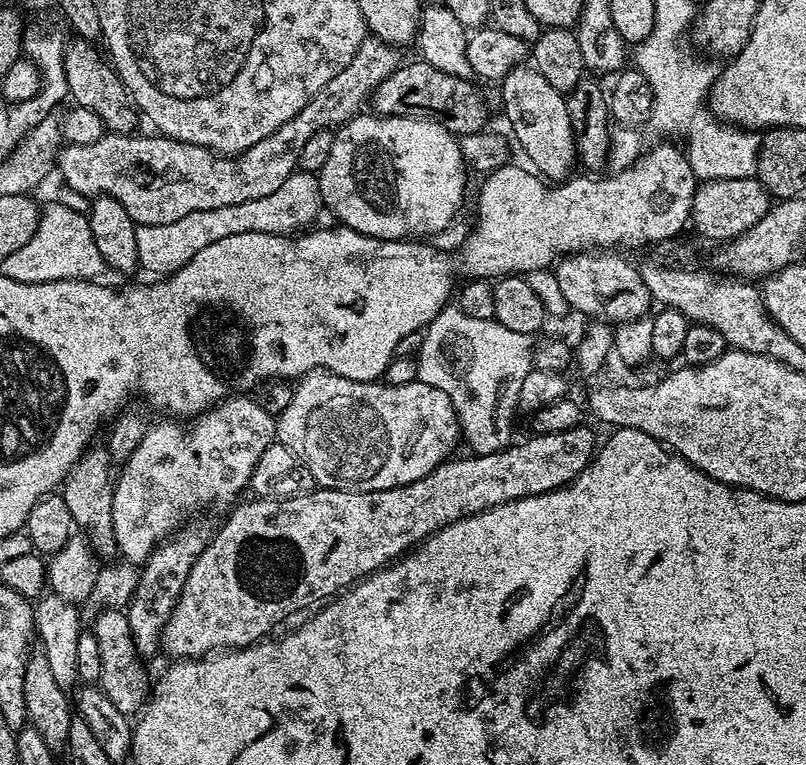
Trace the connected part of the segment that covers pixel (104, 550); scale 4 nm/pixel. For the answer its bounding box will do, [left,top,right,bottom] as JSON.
[62,446,117,558]

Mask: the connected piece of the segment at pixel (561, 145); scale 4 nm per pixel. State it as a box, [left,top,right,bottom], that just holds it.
[498,66,574,181]

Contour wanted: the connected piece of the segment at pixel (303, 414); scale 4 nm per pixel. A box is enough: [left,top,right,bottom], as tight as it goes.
[276,369,459,492]

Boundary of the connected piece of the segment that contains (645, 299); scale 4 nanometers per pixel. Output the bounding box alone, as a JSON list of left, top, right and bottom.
[555,250,650,326]

